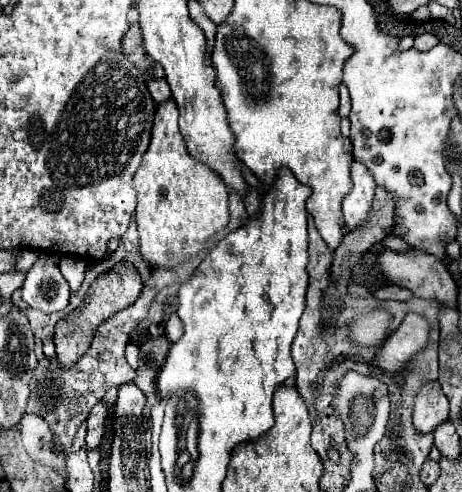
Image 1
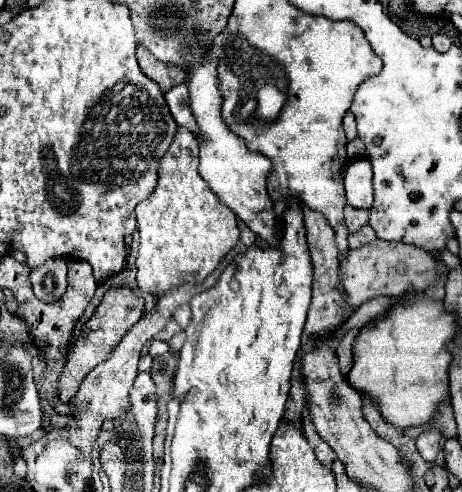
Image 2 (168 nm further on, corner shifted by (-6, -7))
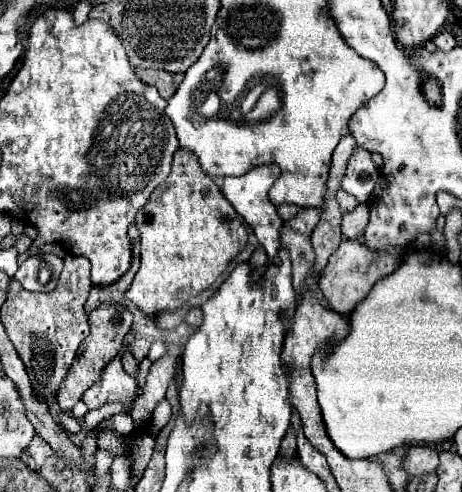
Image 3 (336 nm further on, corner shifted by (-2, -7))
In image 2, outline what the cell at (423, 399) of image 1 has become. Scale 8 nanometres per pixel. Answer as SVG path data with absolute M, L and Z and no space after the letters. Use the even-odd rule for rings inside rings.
M429 430L423 432L417 438L417 450L427 462L435 462L437 452L439 452L439 442L441 442L441 432L439 430Z

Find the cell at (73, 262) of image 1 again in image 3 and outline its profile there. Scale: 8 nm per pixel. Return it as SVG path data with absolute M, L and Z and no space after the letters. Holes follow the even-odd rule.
M67 254L63 260L65 268L53 292L49 294L29 292L15 278L11 278L7 288L7 300L1 306L1 322L7 330L7 336L17 348L19 358L27 368L35 394L45 402L53 398L55 392L59 390L61 380L65 378L71 362L75 360L79 344L89 334L87 314L83 310L83 304L93 288L89 276L89 260L73 254Z

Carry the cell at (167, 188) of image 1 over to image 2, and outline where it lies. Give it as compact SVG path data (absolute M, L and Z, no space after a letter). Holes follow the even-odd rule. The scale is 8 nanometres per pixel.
M177 128L175 140L161 160L155 192L137 204L141 246L137 256L137 284L143 292L161 298L171 288L203 282L237 244L235 212L221 204L199 174L199 142L187 128Z

